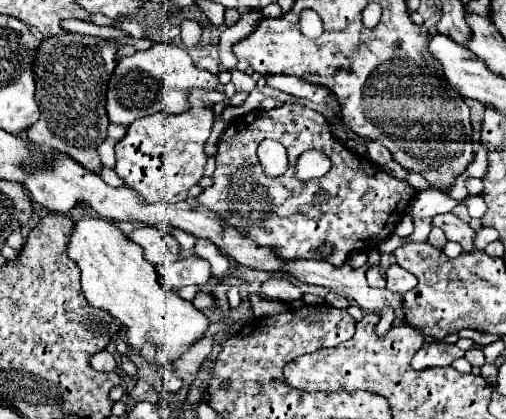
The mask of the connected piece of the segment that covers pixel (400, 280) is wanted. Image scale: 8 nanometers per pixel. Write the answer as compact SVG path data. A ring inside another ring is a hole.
M392 265L386 271L386 281L388 281L386 289L394 291L394 293L400 293L400 295L404 295L406 291L416 287L416 277L412 273L408 273L406 269L398 267L398 265Z

